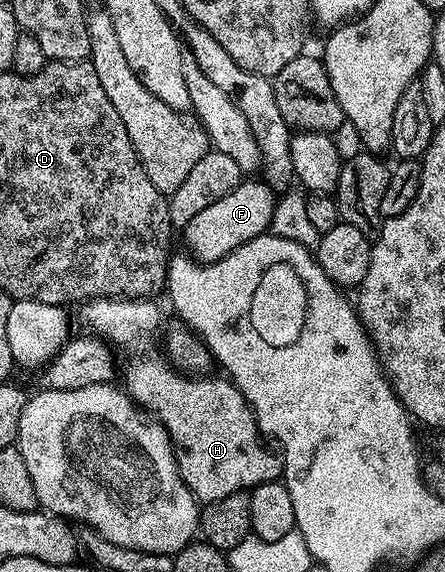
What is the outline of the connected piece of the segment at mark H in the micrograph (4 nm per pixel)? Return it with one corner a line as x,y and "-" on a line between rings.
94,298
83,303
82,310
84,322
92,329
89,331
93,335
103,338
121,355
128,354
128,359
125,362
123,359
122,362
122,389
141,411
148,412
148,409
152,409
156,413
153,414
155,421
170,436
180,475
190,492
197,502
207,504
222,500
231,493
251,491
258,484
277,481
284,473
281,455
264,447
265,439
256,426
256,418
242,392
238,392
236,385
229,382
227,377
189,376
168,361
165,351
158,345
158,335
161,333
160,310
154,303
155,301
146,298

